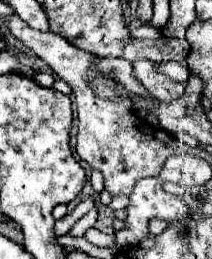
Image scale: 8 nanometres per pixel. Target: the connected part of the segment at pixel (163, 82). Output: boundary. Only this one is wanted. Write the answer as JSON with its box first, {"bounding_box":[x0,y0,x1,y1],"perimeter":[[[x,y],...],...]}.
{"bounding_box":[133,59,185,101],"perimeter":[[[149,59],[133,61],[133,75],[157,101],[175,101],[185,91],[185,83],[177,83],[159,73]]]}

